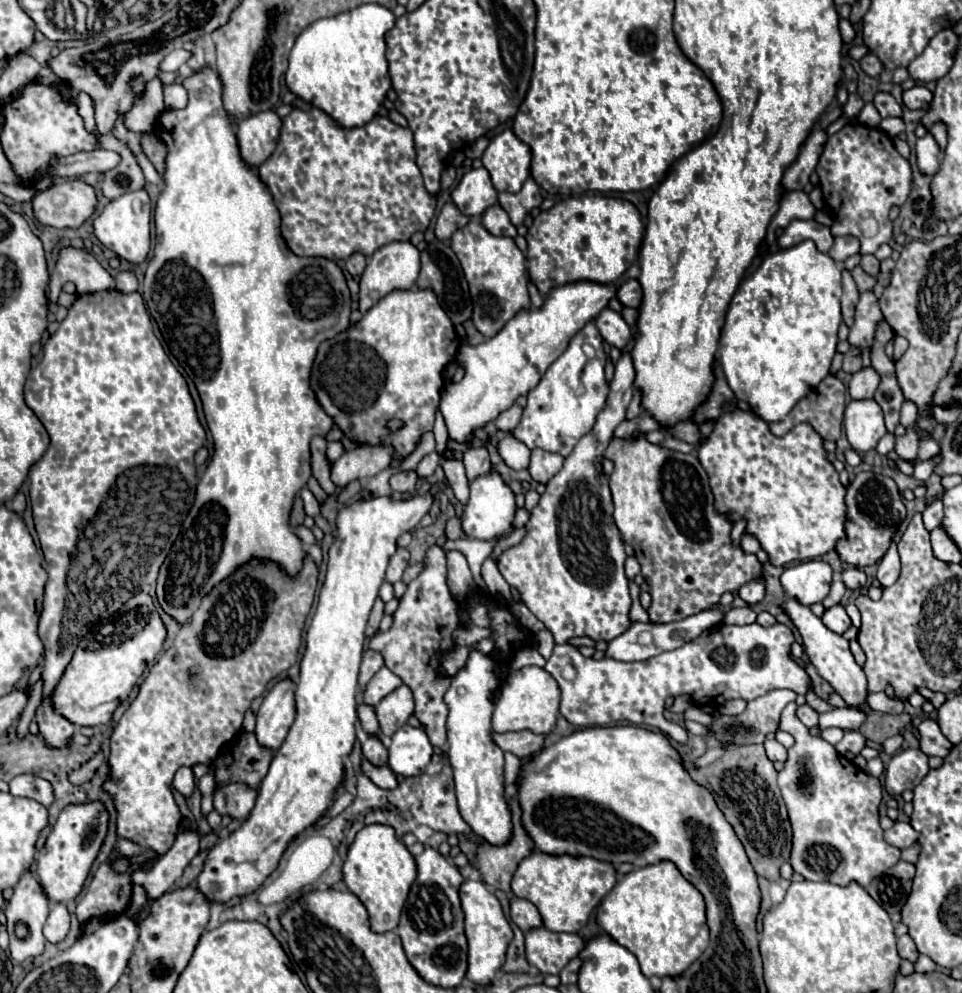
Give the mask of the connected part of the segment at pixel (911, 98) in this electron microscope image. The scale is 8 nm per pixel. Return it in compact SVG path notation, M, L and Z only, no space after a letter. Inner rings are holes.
M916 85L908 91L904 91L904 105L908 109L924 109L932 101L932 93L924 85Z

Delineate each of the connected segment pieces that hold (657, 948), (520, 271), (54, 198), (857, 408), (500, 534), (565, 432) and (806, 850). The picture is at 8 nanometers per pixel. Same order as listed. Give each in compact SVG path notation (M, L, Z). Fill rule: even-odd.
M670 861L626 873L602 899L596 921L604 933L636 955L646 977L682 975L704 953L710 941L704 897Z
M470 219L468 225L452 235L450 247L456 251L462 263L474 301L472 321L484 337L496 335L496 331L500 331L500 327L504 327L504 323L512 319L516 311L520 311L520 307L530 307L524 255L512 237L496 237L486 231L480 219Z
M60 179L34 199L40 223L52 227L80 227L96 207L96 191L80 179Z
M874 399L850 401L844 411L844 429L854 451L870 451L886 433L884 415Z
M488 471L486 475L480 475L470 483L470 497L468 497L464 513L462 513L462 531L466 537L478 539L478 541L506 539L514 531L514 525L512 525L514 513L516 513L514 491L504 483L500 473Z
M586 323L570 341L568 349L548 367L548 371L542 375L540 383L528 393L528 403L524 407L522 419L518 423L518 427L512 431L512 435L516 435L516 439L520 439L522 443L526 443L526 447L534 449L540 447L544 451L552 451L552 453L560 453L564 457L570 455L570 451L574 449L574 445L580 441L580 437L584 437L586 433L592 431L598 413L604 409L606 405L606 397L608 397L608 381L604 377L604 391L586 391L584 395L576 395L576 389L582 385L582 375L588 367L588 359L582 353L582 345L590 343L596 349L596 361L600 361L602 365L606 363L606 355L602 351L602 341L598 341L600 333L596 331L594 323Z
M788 703L782 711L780 729L788 731L794 737L794 745L788 749L788 759L784 761L784 769L778 771L778 787L782 791L782 799L788 807L790 827L792 827L792 851L790 865L796 873L800 873L808 881L830 881L836 885L848 885L850 881L858 881L866 887L876 875L882 875L886 869L900 861L900 849L888 845L884 841L884 831L880 827L878 807L882 801L882 785L876 777L864 773L852 761L842 757L834 745L820 737L810 735L808 727L796 719L796 703ZM806 777L806 785L800 785L800 779Z

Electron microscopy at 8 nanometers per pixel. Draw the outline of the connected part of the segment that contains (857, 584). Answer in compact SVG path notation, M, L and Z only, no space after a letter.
M850 567L850 569L842 571L842 581L848 589L860 589L860 587L866 585L866 575L864 575L864 571Z

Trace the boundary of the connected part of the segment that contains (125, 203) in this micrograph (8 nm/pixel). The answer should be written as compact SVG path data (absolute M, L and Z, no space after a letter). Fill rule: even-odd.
M144 189L124 193L118 199L112 199L92 223L94 235L98 241L112 249L120 259L130 263L142 263L150 251L150 199Z

